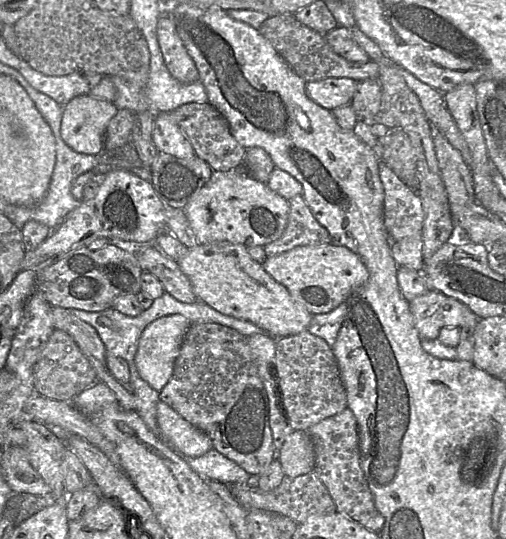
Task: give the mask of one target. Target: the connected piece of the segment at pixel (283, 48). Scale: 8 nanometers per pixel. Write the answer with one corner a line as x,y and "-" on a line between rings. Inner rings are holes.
272,16
265,20
257,30
292,70
306,82
327,78
351,78
357,82
378,79
379,67
377,63
370,60
367,63
347,61
332,50
324,38
325,35
299,24
294,18

